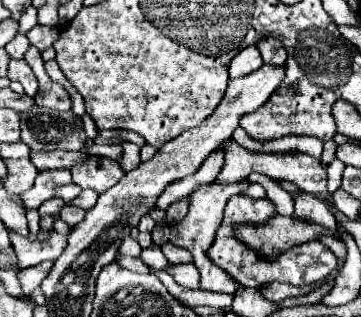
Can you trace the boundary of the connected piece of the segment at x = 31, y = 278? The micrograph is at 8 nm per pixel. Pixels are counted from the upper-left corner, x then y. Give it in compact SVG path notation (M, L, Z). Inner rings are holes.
M46 261L46 263L38 263L34 267L28 267L28 269L22 269L18 273L18 281L22 283L22 293L28 297L34 289L40 287L40 283L46 279L46 275L50 273L50 267L52 267L52 261Z

